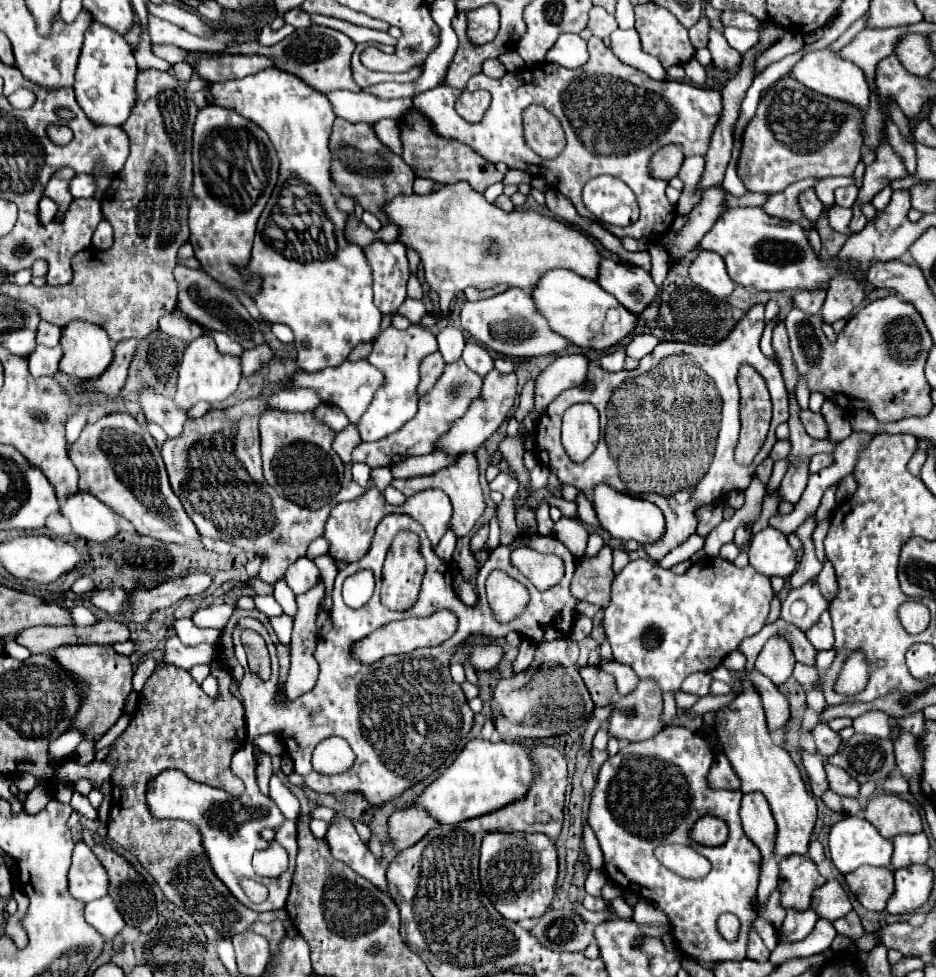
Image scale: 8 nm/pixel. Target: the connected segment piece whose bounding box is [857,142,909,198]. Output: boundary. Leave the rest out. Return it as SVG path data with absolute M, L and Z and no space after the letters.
M885 142L877 150L877 160L871 166L865 168L863 186L859 188L857 198L873 198L879 190L889 186L893 180L901 180L901 178L907 178L907 176L909 174L905 170L901 158L895 156L891 146Z

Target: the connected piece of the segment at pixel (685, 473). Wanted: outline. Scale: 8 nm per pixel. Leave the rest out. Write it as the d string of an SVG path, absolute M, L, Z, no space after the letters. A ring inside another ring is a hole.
M765 304L751 306L751 310L745 312L745 316L735 324L735 328L713 346L659 342L655 350L641 360L639 368L631 372L621 370L609 374L601 370L601 366L591 362L587 378L595 382L595 388L591 392L579 390L579 386L569 388L561 392L541 414L541 422L535 430L539 460L561 482L573 484L583 492L591 492L599 482L603 482L631 496L635 494L643 500L651 500L657 508L661 508L667 520L667 528L663 538L651 544L653 562L661 562L667 552L671 552L673 548L683 544L691 534L695 534L695 510L699 506L719 500L733 490L745 490L749 486L757 464L769 456L771 446L775 444L777 424L789 418L787 390L783 386L779 364L763 356L759 348L759 340L765 326L763 312ZM741 362L751 362L751 366L755 366L755 370L763 374L773 402L771 430L751 466L737 466L737 462L733 460L733 450L737 446L741 430L737 386L737 370ZM575 402L589 402L601 414L599 444L595 452L581 464L573 462L561 444L561 416ZM657 486L685 488L675 490L671 494L663 494L657 490Z

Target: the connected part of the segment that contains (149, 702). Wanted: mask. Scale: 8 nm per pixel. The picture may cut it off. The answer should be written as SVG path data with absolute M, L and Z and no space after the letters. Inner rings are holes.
M214 660L210 669L219 684L219 696L215 698L201 690L189 670L157 662L155 672L141 690L139 706L131 724L111 744L105 758L115 768L111 774L113 802L107 828L109 840L129 850L141 862L141 866L155 878L165 898L185 912L191 912L207 938L219 940L249 930L257 920L285 920L287 914L285 910L255 914L241 902L235 902L229 890L215 878L215 874L211 874L195 826L165 820L155 822L145 806L147 782L169 768L183 770L191 780L227 790L229 794L239 796L245 790L242 780L230 768L232 754L243 746L247 738L244 709L231 690L229 668Z

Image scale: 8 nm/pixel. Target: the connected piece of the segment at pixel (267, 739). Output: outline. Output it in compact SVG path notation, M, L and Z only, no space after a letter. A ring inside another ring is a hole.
M265 734L254 739L254 744L259 746L264 752L271 756L282 756L284 752L283 744L276 734Z

